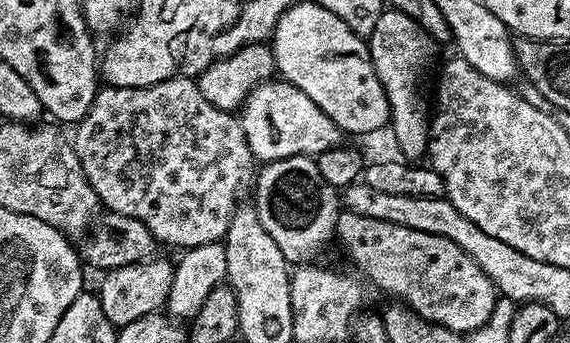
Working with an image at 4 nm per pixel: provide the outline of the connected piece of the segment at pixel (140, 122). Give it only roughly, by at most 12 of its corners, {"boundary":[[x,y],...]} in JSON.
{"boundary":[[190,76],[103,85],[73,147],[107,211],[222,242],[241,121]]}

